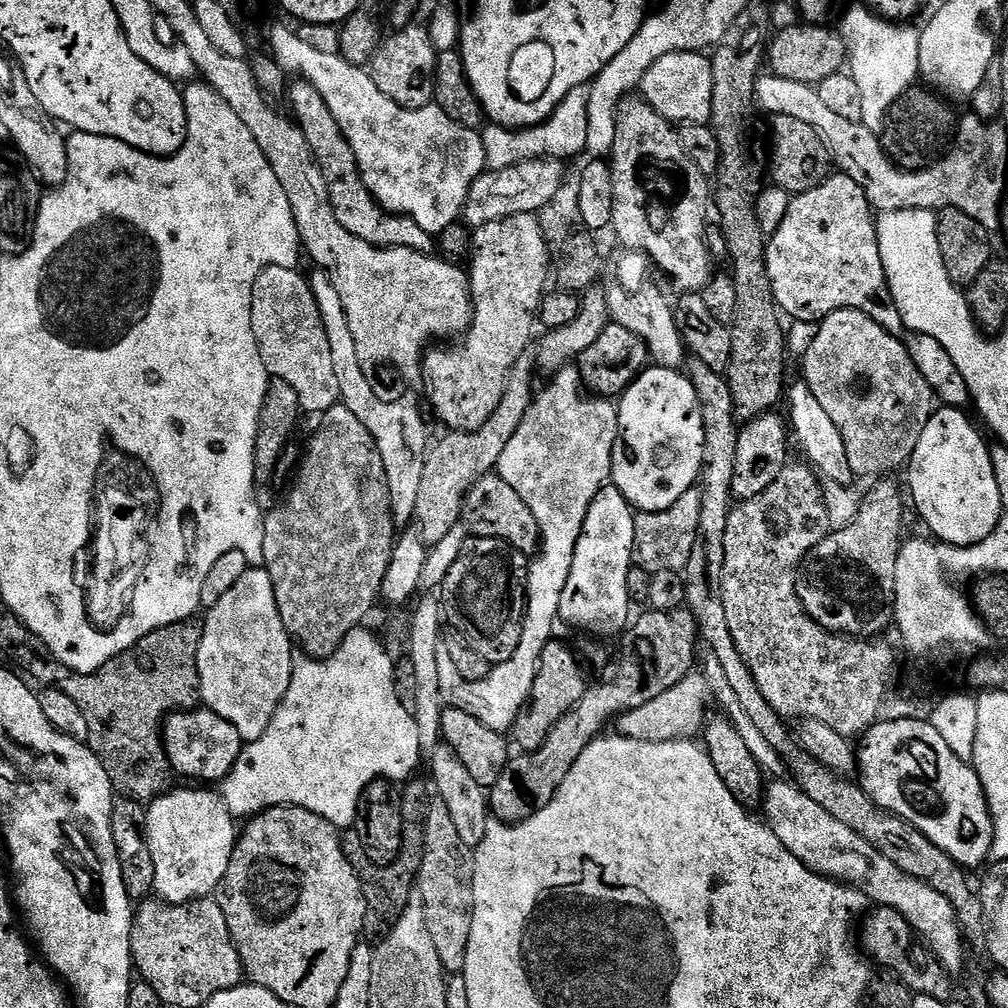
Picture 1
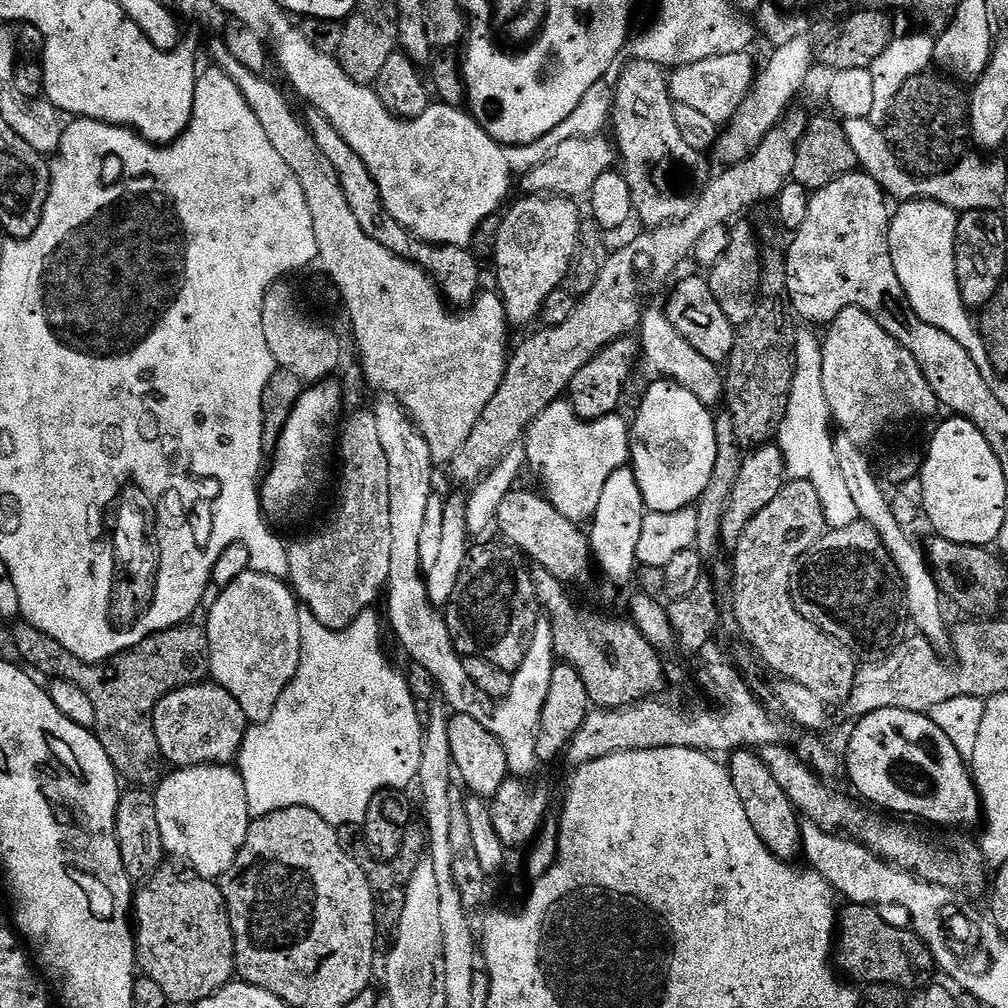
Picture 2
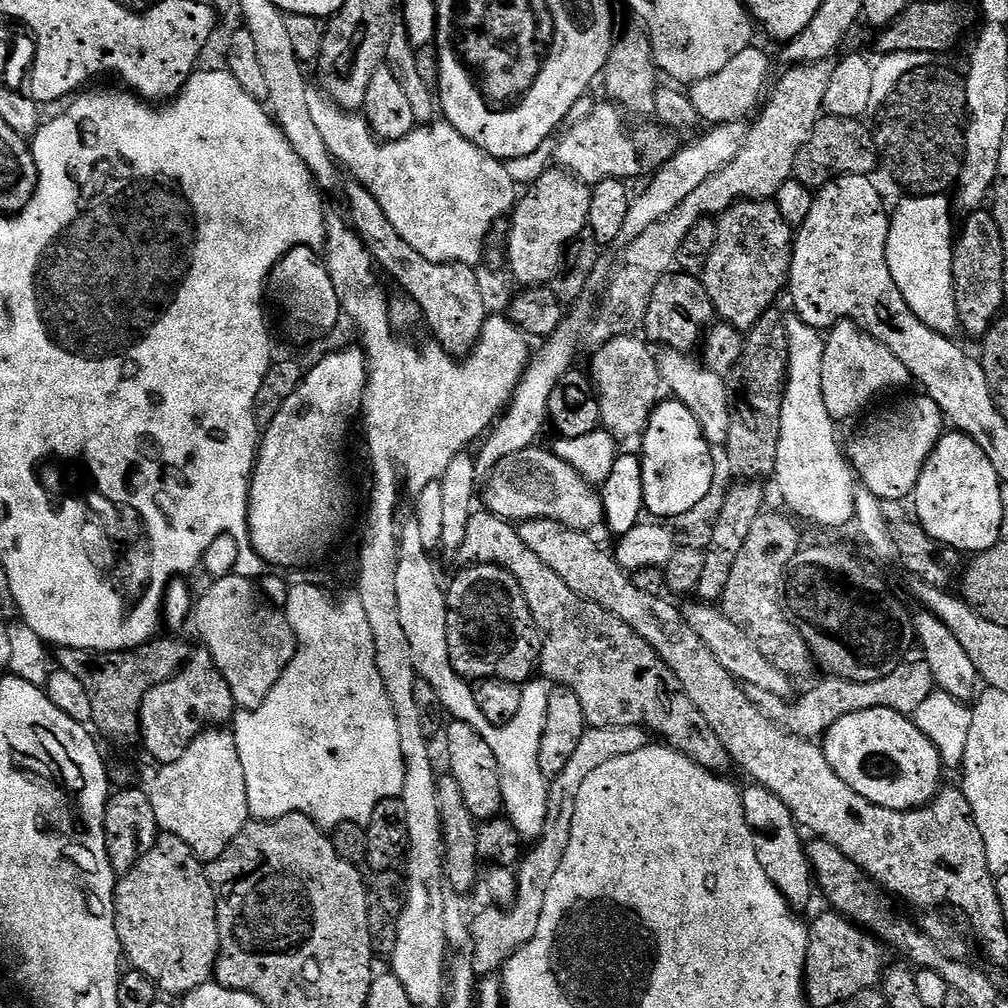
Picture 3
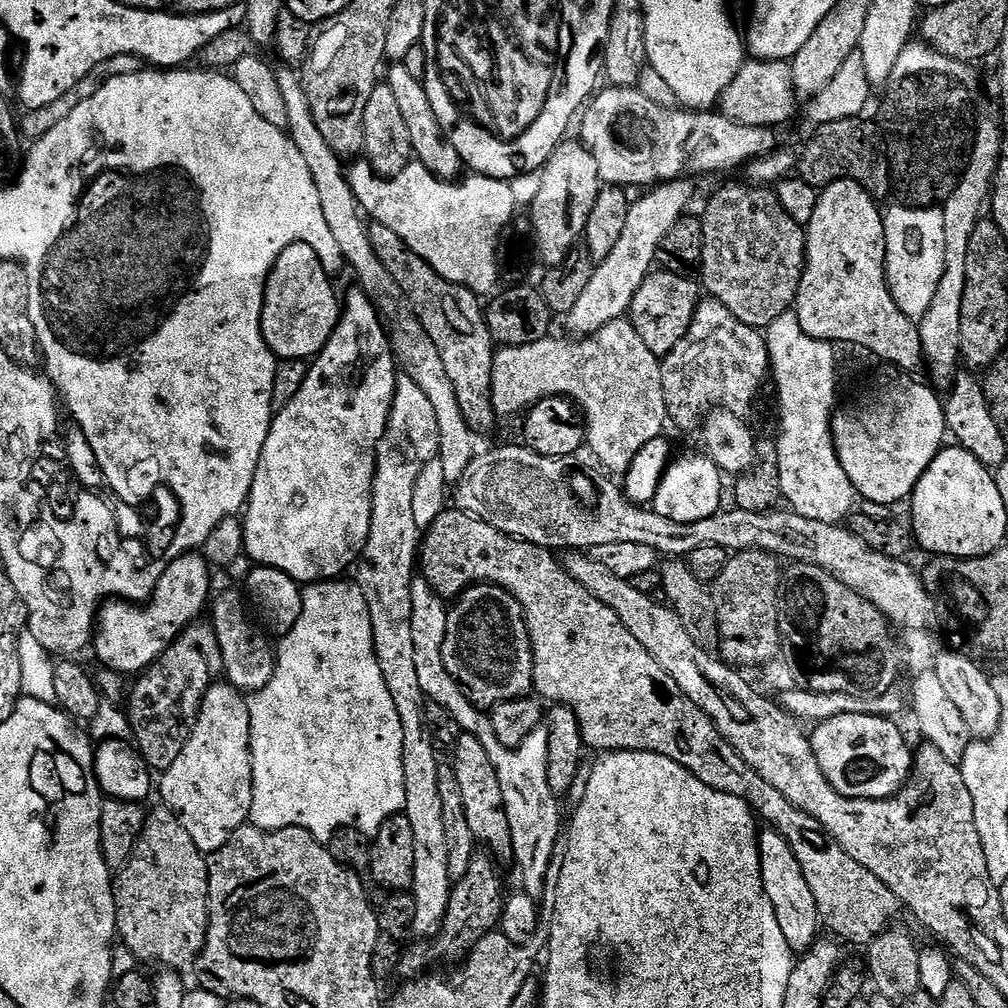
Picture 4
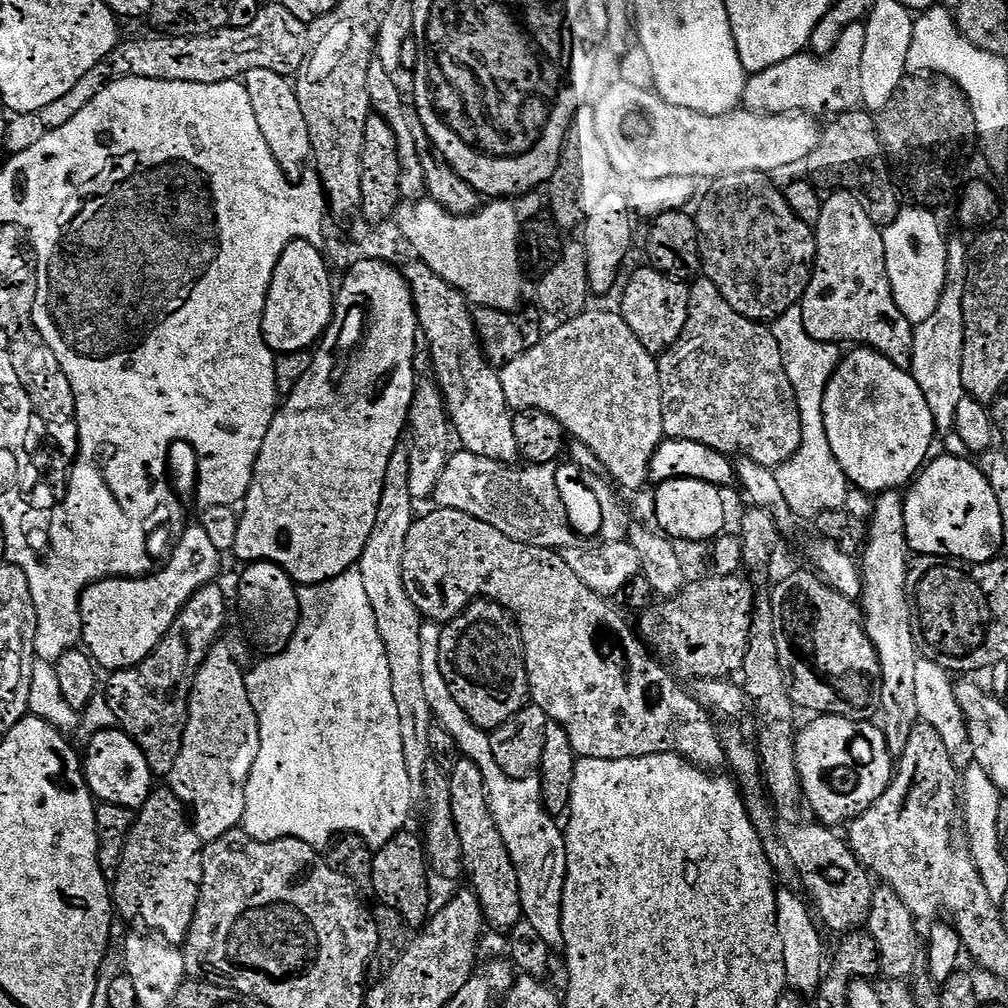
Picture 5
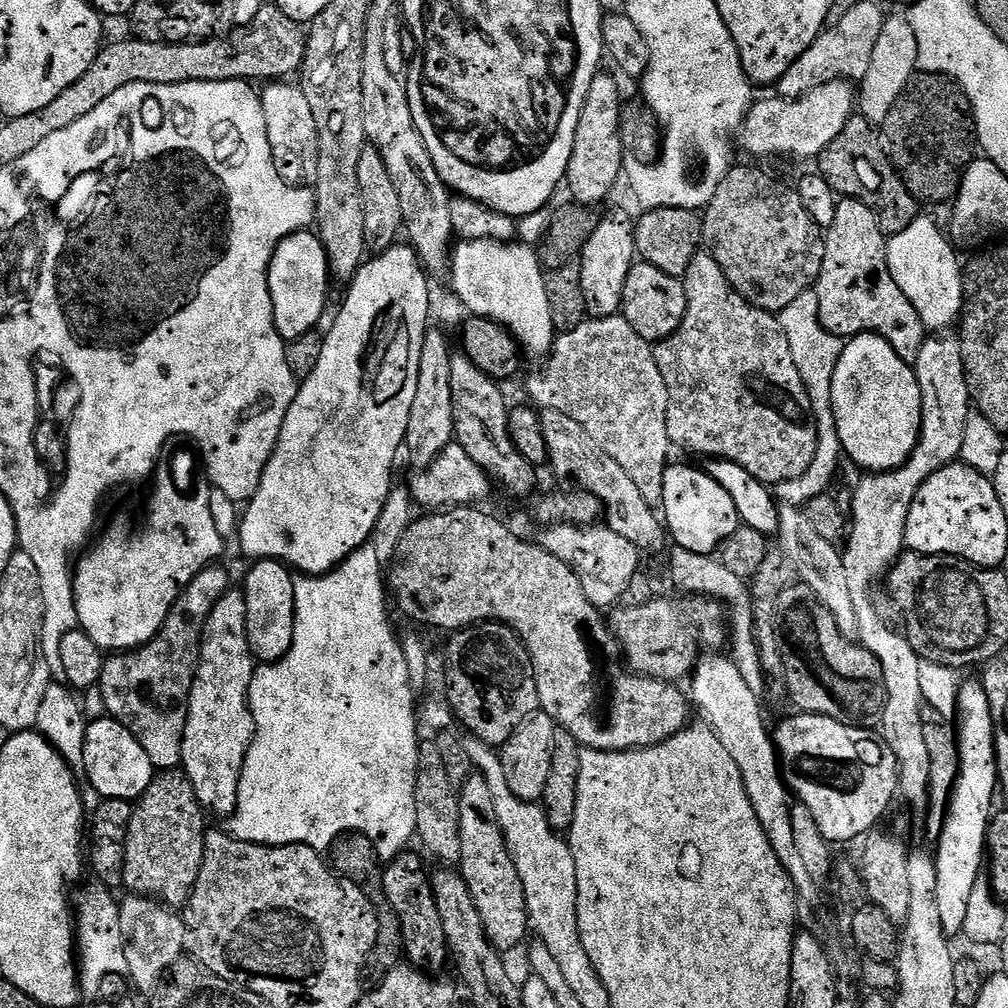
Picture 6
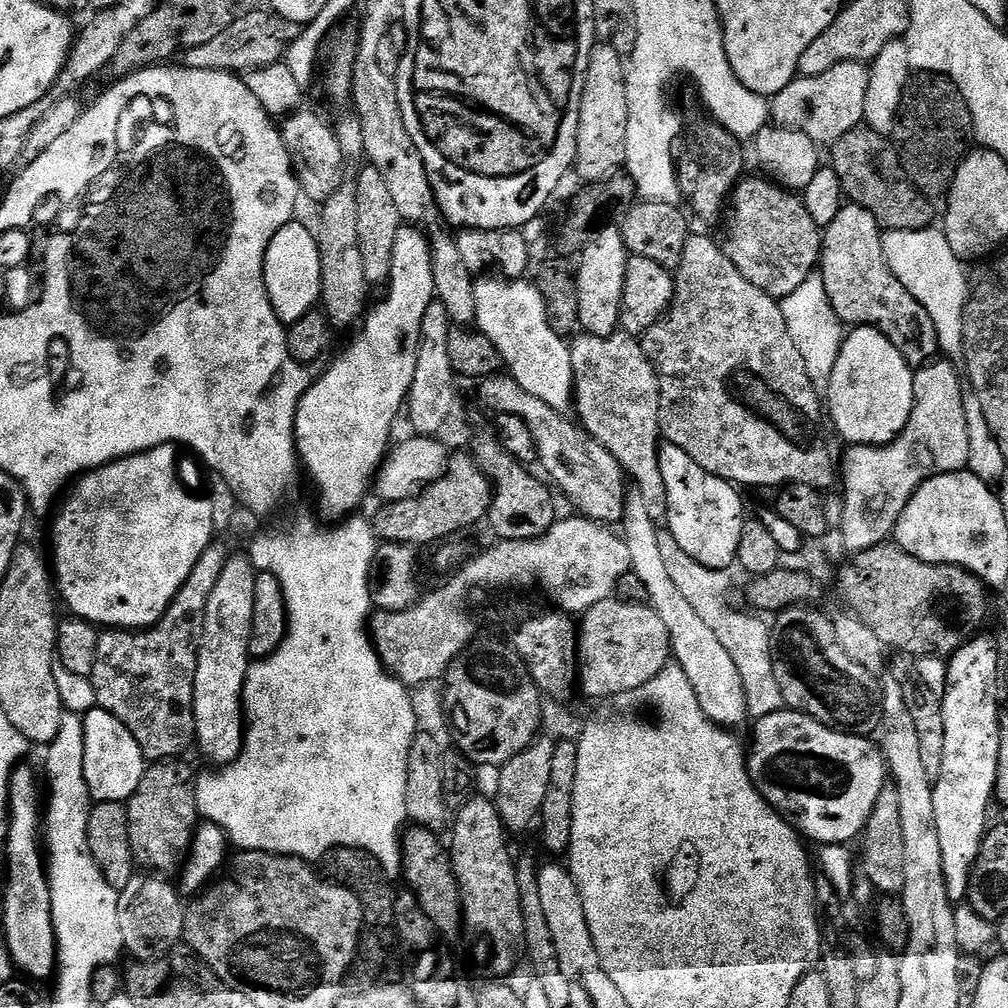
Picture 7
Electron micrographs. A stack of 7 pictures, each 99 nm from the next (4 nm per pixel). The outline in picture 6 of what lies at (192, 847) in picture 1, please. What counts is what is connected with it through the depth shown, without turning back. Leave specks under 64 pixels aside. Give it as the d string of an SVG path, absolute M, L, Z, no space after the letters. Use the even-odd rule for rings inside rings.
M229 590L210 610L210 618L204 627L204 641L200 643L200 663L196 665L196 677L192 679L192 693L188 699L188 717L186 730L182 738L180 764L188 781L189 788L205 813L231 817L238 802L240 771L244 768L244 759L252 749L252 739L256 733L256 723L248 705L248 691L254 671L254 657L248 645L246 630L246 598L243 591Z

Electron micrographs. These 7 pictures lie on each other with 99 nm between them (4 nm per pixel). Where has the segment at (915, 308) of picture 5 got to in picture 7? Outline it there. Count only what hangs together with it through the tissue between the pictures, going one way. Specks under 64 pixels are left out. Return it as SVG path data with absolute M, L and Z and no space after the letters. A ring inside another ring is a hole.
M939 227L923 228L922 230L888 230L882 235L882 250L894 278L918 298L920 305L930 314L930 319L934 321L934 330L938 334L938 346L940 352L951 363L960 366L964 362L964 311L968 301L968 286L970 283L969 273L964 273L965 265L950 250L950 242L944 236Z

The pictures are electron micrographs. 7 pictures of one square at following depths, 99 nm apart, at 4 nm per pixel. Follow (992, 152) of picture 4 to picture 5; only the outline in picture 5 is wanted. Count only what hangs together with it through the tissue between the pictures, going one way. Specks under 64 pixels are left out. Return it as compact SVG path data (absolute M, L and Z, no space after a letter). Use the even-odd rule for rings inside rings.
M951 237L947 250L947 282L935 314L915 325L912 337L912 377L918 382L936 419L937 429L951 429L956 422L959 403L966 393L962 386L962 350L964 349L964 300L968 289L968 244Z

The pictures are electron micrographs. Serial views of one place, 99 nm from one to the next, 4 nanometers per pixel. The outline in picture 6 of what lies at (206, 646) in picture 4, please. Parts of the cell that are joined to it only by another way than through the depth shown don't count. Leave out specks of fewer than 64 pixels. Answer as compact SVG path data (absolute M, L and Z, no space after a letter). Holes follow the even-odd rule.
M219 563L209 564L186 585L174 602L162 630L140 648L109 655L102 666L99 688L105 699L105 710L150 754L153 769L172 770L180 764L182 738L188 717L188 699L192 679L200 663L200 643L210 610L229 591L228 572Z

